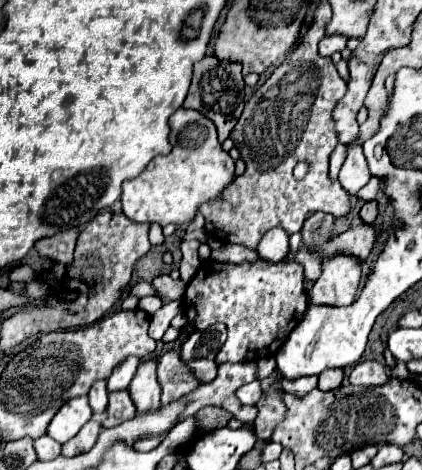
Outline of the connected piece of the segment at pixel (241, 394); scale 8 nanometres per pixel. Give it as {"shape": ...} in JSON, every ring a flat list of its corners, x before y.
{"shape":[[259,380,244,384,235,392,236,397,244,405,256,405,262,394,263,391]]}

